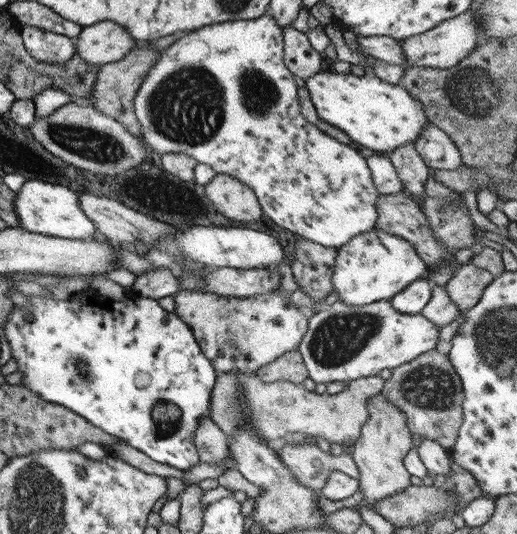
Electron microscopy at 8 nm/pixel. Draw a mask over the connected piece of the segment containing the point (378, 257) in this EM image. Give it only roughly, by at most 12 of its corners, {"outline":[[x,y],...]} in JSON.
{"outline":[[373,228],[338,249],[338,302],[391,300],[427,277],[411,242]]}

